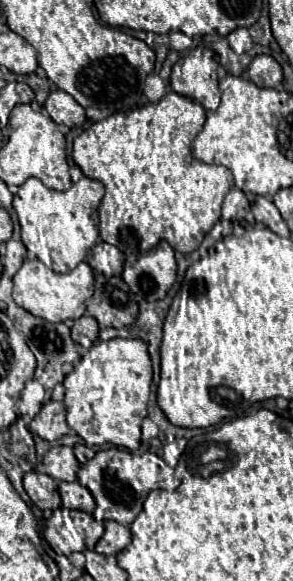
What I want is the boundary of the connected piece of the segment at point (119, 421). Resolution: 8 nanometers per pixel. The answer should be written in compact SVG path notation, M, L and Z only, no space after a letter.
M110 339L94 343L64 379L66 421L88 447L116 445L130 451L140 447L140 425L146 417L152 385L148 345L140 339Z

